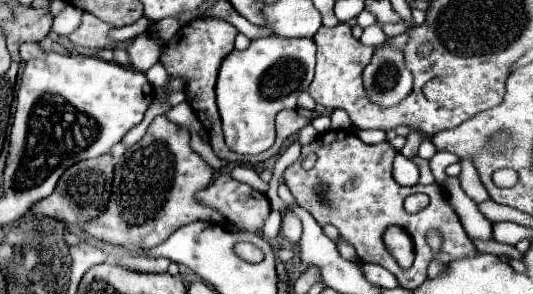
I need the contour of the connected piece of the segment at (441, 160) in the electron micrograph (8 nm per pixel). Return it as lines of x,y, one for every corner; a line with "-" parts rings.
439,151
439,153
435,153
435,157
429,161
429,163
431,163
431,171
433,171
433,175
435,175
435,181
437,181
439,185
445,187
445,183
447,183
445,167
451,165
451,163
455,163
455,161
459,161
459,157
453,155
453,153
449,153
449,151

